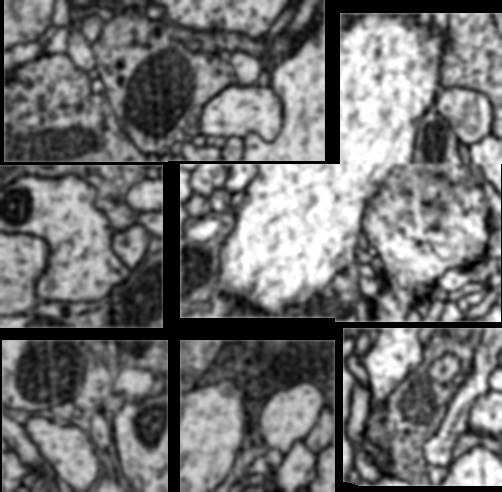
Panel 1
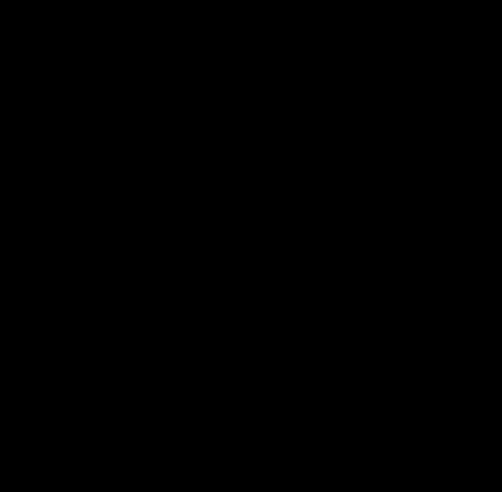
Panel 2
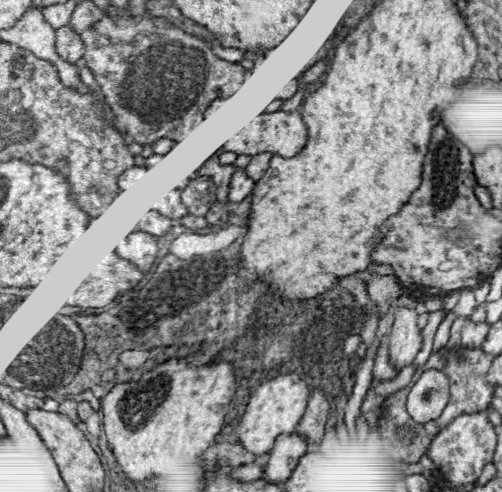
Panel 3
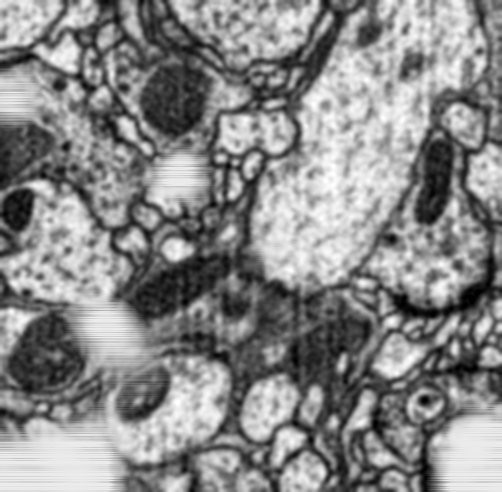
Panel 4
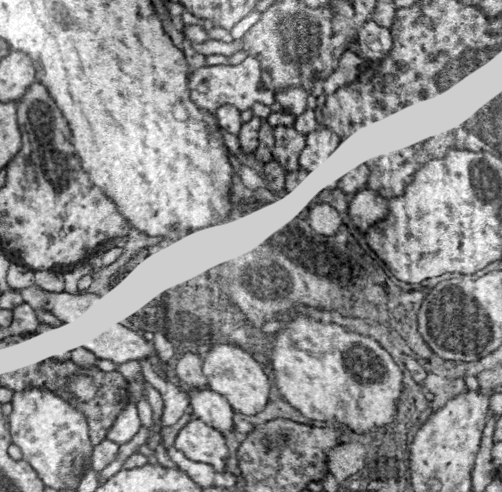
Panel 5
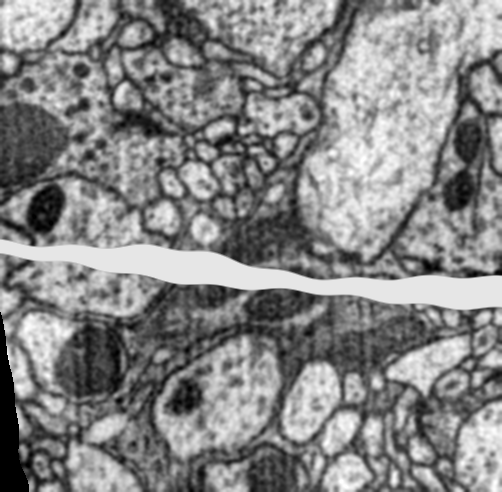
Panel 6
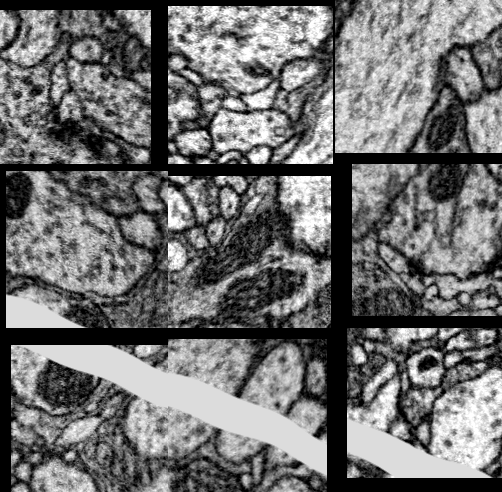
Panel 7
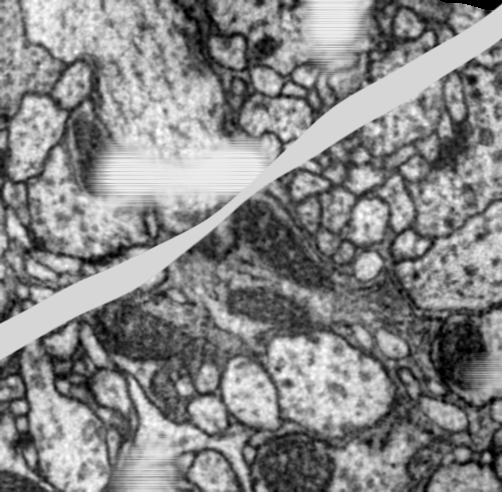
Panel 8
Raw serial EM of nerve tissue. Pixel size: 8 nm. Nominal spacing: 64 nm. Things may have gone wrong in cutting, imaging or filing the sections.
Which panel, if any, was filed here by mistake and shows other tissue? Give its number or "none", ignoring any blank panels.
none

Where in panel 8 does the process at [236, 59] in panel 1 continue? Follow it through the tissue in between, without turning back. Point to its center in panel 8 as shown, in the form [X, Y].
[231, 52]

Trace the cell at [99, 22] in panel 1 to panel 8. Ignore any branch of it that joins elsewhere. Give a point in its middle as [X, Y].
[405, 26]

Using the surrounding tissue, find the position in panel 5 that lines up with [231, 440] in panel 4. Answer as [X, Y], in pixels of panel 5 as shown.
[279, 416]

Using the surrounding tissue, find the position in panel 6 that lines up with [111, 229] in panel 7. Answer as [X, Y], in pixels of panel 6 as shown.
[132, 225]

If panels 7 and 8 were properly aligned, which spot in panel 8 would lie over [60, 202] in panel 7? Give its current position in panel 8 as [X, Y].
[477, 231]

